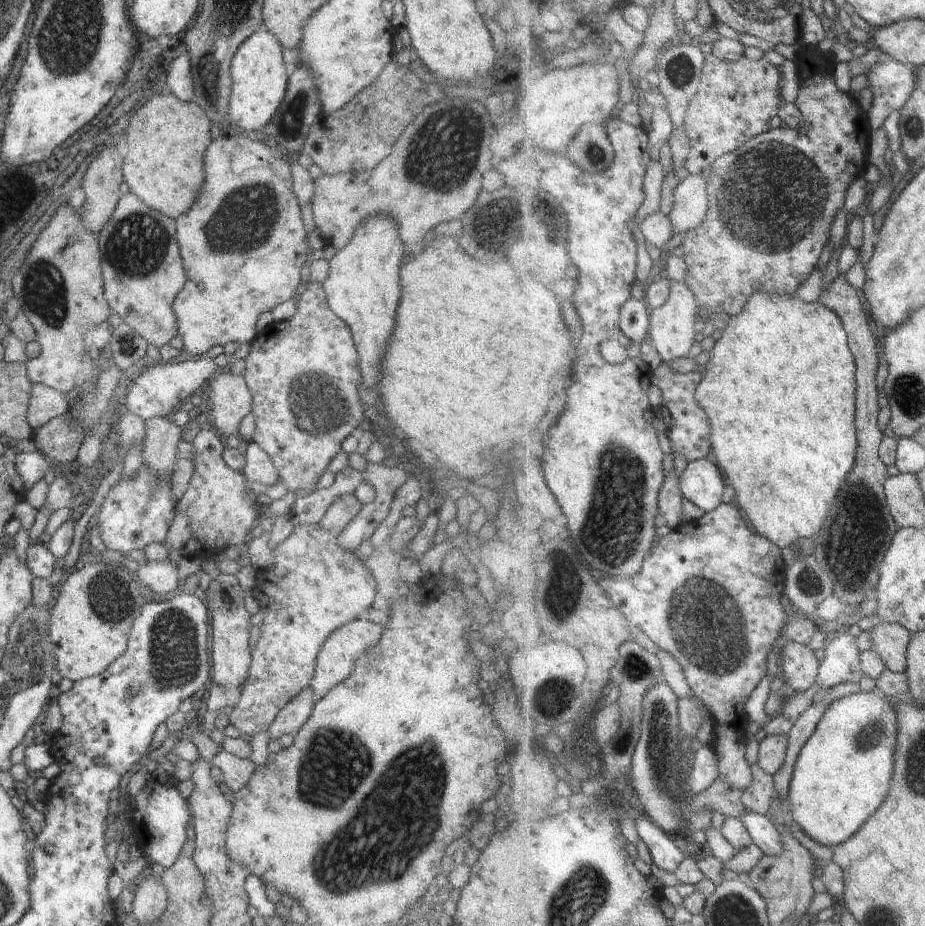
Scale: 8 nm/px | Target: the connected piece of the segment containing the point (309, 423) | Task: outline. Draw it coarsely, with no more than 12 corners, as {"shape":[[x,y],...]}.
{"shape":[[309,282],[251,343],[252,439],[313,491],[364,420],[357,349]]}

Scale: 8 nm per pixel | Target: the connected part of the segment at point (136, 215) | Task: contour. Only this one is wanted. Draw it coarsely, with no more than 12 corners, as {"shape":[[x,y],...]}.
{"shape":[[120,198],[104,299],[148,345],[178,335],[174,220]]}

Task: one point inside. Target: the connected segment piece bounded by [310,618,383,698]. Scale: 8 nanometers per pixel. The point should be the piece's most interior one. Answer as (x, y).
(336, 659)

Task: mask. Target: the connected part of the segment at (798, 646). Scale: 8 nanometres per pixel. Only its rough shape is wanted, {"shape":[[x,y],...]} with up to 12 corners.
{"shape":[[795,641],[783,647],[785,680],[796,693],[813,690],[822,663]]}

